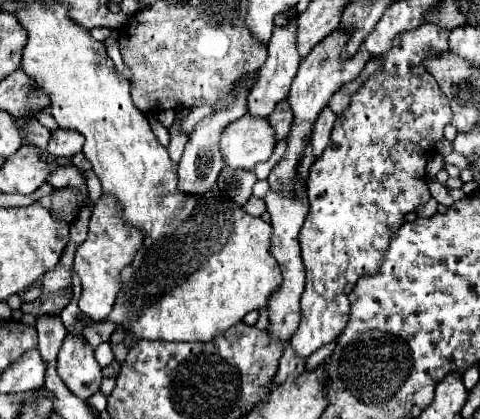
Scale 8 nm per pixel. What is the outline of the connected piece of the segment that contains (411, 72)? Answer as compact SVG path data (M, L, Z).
M423 24L421 28L399 34L391 48L379 58L381 68L361 84L345 112L337 116L331 144L311 166L307 180L311 208L299 232L307 284L301 296L301 324L289 342L301 358L307 358L345 330L349 322L351 288L361 276L373 276L379 270L389 238L401 228L405 214L415 212L417 206L431 198L425 180L425 164L435 154L435 144L443 138L443 128L451 122L451 108L435 78L425 70L423 60L431 54L445 52L449 52L449 32L441 32L437 24Z

